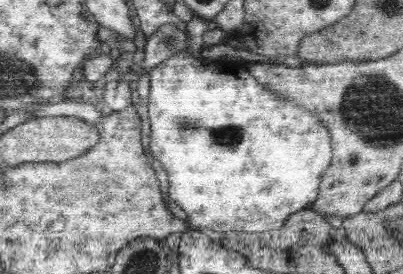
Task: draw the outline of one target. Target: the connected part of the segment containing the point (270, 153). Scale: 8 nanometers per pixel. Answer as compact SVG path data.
M189 44L186 45L186 51L172 55L170 59L165 59L162 63L158 63L156 67L149 71L150 98L148 117L151 125L149 147L153 157L168 171L168 177L170 177L170 193L168 197L172 201L176 201L186 212L187 222L191 229L202 230L209 228L212 231L220 231L222 233L234 229L243 229L246 233L280 229L290 215L294 215L296 211L311 208L318 197L320 177L326 173L332 163L332 141L330 141L328 126L322 125L320 120L304 107L292 101L285 101L275 91L264 88L252 74L243 72L243 70L231 64L224 68L216 68L214 65L204 64L200 57L190 56L187 51Z

